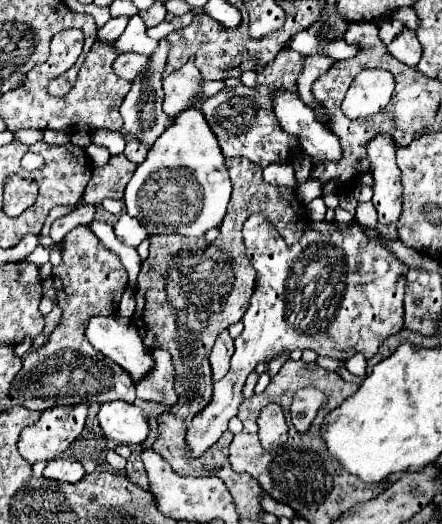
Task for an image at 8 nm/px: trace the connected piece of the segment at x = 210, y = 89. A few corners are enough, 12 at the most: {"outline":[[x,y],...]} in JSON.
{"outline":[[223,80],[203,81],[202,94],[192,103],[201,108],[202,103],[225,86]]}

